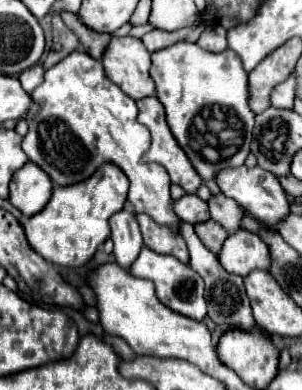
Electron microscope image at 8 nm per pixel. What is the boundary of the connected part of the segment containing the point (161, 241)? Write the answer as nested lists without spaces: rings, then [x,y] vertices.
[[[145,213],[136,214],[136,219],[138,219],[140,231],[142,231],[142,237],[144,237],[144,245],[154,249],[156,253],[174,255],[180,261],[188,263],[188,249],[180,235],[172,235],[172,231],[168,227],[158,225]]]

